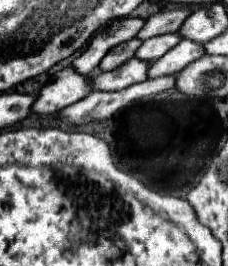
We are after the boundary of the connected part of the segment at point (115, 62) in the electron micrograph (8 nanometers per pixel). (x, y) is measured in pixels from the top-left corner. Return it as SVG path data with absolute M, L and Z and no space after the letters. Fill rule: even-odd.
M132 38L132 40L124 42L124 44L120 44L120 46L114 46L114 48L102 58L102 62L100 62L98 68L100 68L102 72L106 72L106 70L114 70L114 68L122 66L124 62L128 62L128 60L134 56L134 52L138 50L140 44L142 44L142 42L140 42L138 38Z

